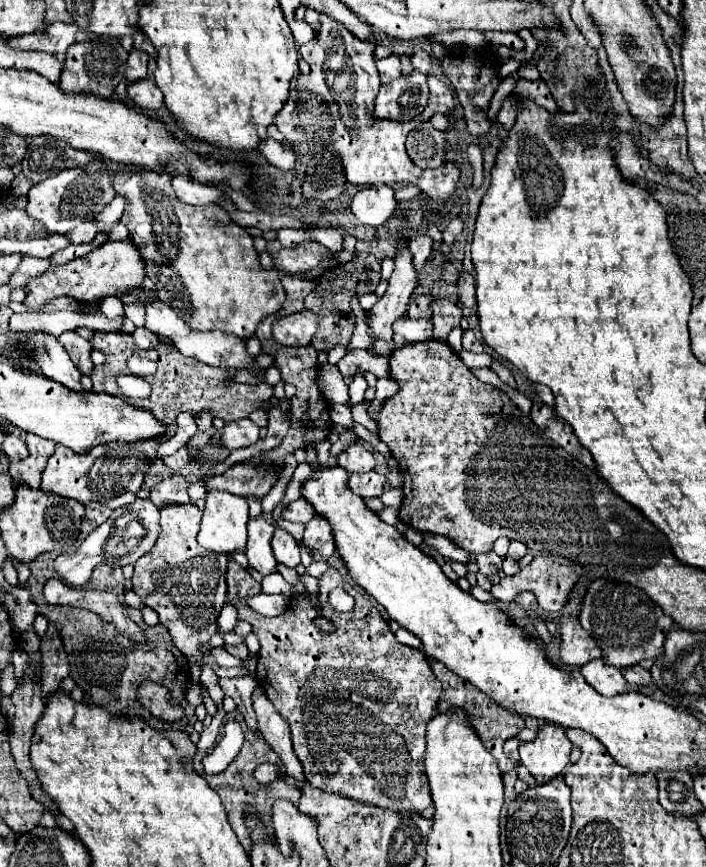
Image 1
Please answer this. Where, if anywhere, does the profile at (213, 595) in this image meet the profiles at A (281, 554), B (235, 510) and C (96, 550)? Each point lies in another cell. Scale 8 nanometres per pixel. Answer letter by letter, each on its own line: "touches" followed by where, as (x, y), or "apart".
A: apart
B: touches (202, 545)
C: touches (156, 539)

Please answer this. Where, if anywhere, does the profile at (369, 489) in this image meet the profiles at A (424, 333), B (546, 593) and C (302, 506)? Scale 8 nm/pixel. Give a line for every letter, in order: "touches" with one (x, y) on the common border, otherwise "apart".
A: apart
B: apart
C: apart

